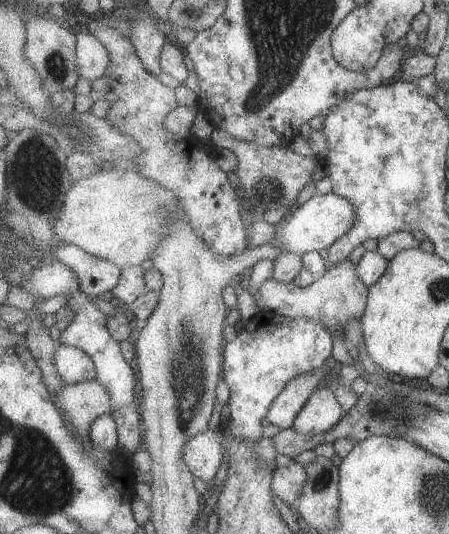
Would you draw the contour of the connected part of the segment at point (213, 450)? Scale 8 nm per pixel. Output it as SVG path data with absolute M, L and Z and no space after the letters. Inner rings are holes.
M209 428L197 434L185 445L185 462L195 477L211 485L222 465L222 428Z

